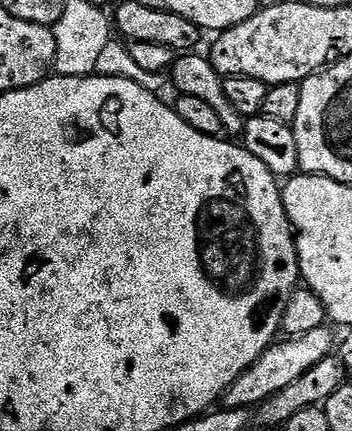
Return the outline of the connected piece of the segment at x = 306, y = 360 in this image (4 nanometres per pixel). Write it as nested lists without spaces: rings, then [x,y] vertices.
[[[323,327],[316,331],[308,331],[308,335],[283,340],[283,345],[281,343],[271,345],[266,350],[266,354],[227,389],[221,404],[228,409],[250,411],[255,407],[260,407],[272,395],[284,391],[284,387],[292,387],[292,383],[296,383],[300,379],[300,375],[312,371],[312,367],[316,367],[316,363],[320,363],[335,352],[336,341],[334,345],[333,331],[335,332],[333,328]]]

